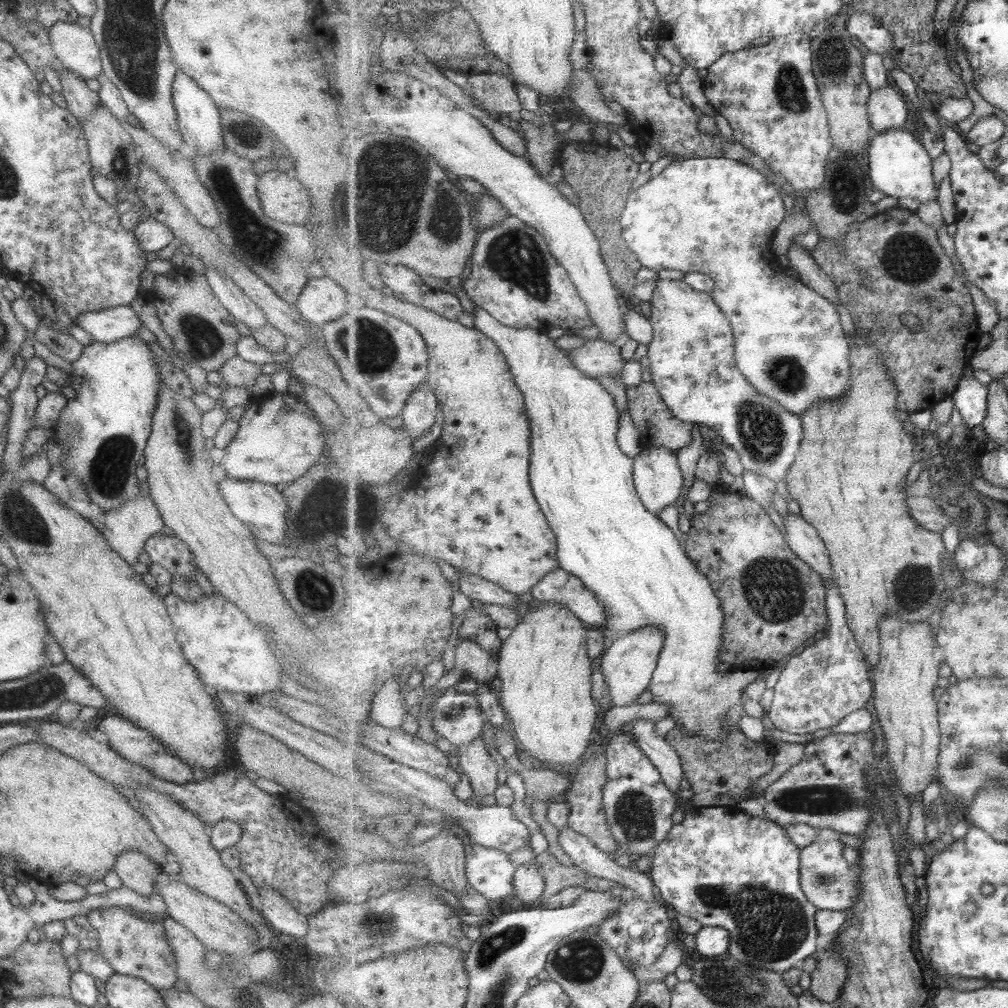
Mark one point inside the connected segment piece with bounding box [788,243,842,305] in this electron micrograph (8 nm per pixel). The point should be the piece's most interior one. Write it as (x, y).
(806, 264)

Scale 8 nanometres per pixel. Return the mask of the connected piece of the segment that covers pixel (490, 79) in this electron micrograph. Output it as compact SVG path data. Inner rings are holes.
M482 73L471 75L469 83L473 86L476 101L484 110L492 110L496 114L520 112L521 98L512 76Z

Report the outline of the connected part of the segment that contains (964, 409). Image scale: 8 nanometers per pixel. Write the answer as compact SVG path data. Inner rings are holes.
M972 364L967 366L958 391L953 397L969 429L980 424L984 425L990 412L988 385L982 384L976 378L975 369Z

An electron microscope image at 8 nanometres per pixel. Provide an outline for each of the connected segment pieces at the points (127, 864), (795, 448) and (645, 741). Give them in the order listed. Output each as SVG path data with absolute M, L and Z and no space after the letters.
M128 850L116 858L114 871L122 880L122 886L138 892L140 896L151 896L158 876L163 872L160 864L152 862L148 854Z
M684 279L659 280L651 303L653 313L650 320L655 326L655 340L648 351L652 381L659 388L668 407L680 420L718 430L720 439L724 439L740 454L744 470L768 476L777 484L787 480L787 474L802 448L804 422L800 416L786 410L778 400L760 394L738 368L736 334L732 322L717 304L715 296L695 290Z
M636 718L632 724L632 736L637 744L663 773L667 786L678 795L682 788L682 780L686 777L682 757L669 744L669 740L659 734L656 721Z

